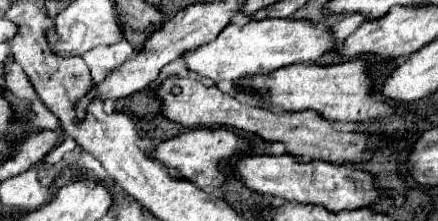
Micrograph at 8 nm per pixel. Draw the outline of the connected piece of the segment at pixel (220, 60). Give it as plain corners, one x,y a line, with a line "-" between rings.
263,19
263,21
247,21
245,25
229,23
211,43
199,45
197,49
185,51
185,67
201,77
219,81
237,81
245,75
253,73
271,73
273,69
287,67
293,63
309,63
317,61
321,55
333,49
331,31
315,25
311,21
297,19

